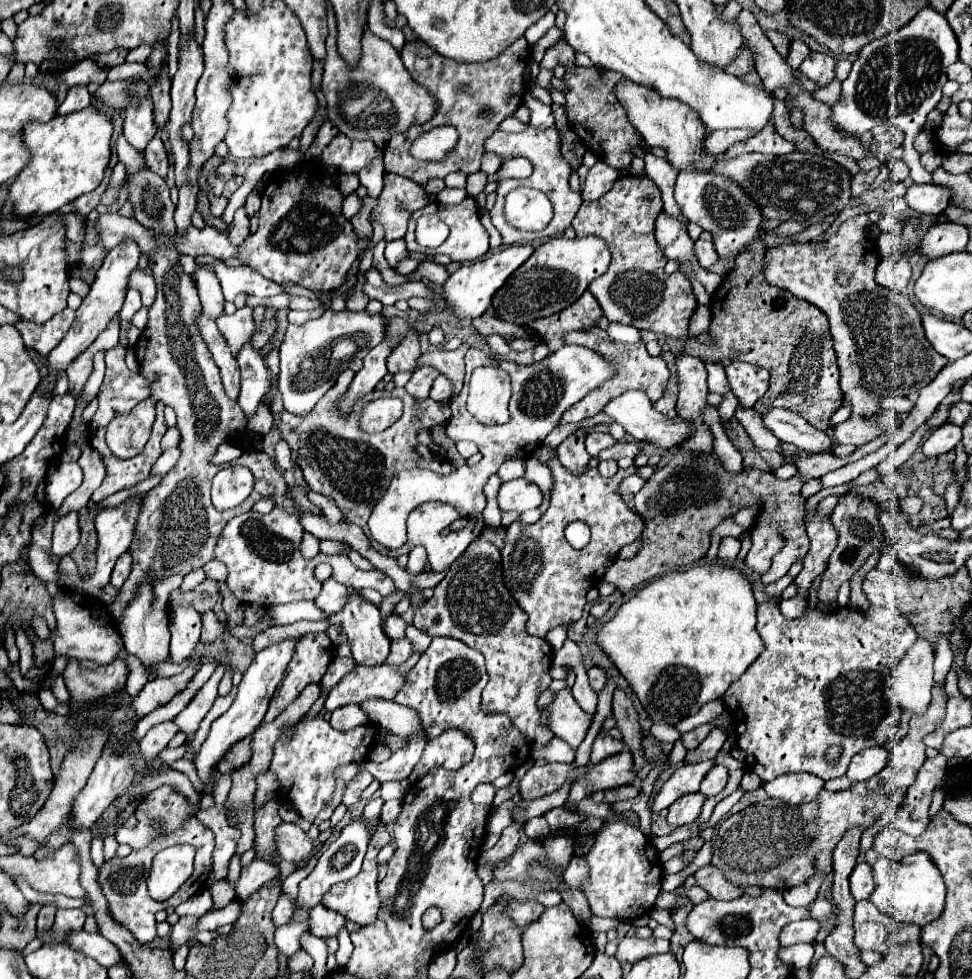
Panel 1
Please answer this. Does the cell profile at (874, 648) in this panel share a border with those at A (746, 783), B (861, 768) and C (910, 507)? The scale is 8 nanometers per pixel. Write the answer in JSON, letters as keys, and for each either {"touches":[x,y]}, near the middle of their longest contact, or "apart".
{"A":{"touches":[755,773]},"B":{"touches":[852,757]},"C":"apart"}

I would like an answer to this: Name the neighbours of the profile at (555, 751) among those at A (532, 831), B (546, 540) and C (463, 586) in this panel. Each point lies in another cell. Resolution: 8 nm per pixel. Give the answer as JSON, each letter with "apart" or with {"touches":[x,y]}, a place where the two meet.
{"A":"apart","B":"apart","C":{"touches":[543,747]}}

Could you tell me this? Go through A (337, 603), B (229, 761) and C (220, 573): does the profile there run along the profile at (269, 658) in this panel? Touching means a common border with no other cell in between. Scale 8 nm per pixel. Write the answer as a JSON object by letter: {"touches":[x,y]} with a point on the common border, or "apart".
{"A":"apart","B":{"touches":[228,750]},"C":"apart"}

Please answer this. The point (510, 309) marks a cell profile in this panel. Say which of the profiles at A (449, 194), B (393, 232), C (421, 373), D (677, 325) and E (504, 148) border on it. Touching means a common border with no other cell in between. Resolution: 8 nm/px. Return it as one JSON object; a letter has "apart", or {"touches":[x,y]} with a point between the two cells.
{"A":"apart","B":"apart","C":"apart","D":{"touches":[608,249]},"E":{"touches":[553,236]}}

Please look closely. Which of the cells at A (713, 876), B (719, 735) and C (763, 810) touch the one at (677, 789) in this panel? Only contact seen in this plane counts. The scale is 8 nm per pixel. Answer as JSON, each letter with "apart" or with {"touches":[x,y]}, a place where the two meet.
{"A":"apart","B":{"touches":[699,761]},"C":"apart"}

